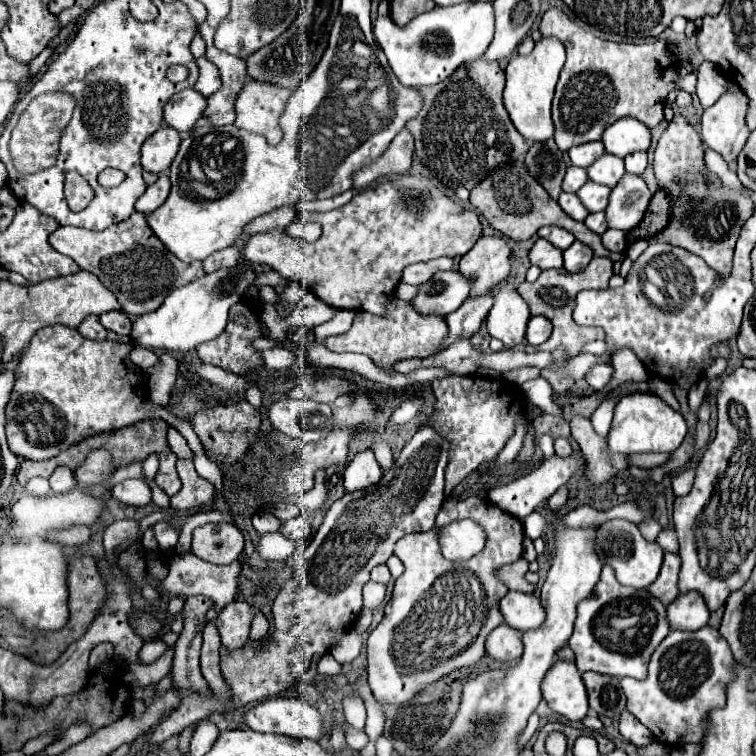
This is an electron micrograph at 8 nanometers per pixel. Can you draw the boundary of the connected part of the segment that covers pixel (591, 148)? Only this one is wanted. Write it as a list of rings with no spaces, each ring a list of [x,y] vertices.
[[[591,141],[591,143],[583,143],[579,147],[571,147],[569,149],[569,159],[577,167],[589,167],[603,153],[605,153],[603,143],[601,141]]]

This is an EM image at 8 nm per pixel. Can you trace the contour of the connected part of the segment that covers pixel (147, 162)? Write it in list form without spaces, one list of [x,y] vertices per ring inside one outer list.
[[[161,125],[141,147],[143,169],[151,173],[165,173],[179,151],[179,143],[179,133],[169,125]]]

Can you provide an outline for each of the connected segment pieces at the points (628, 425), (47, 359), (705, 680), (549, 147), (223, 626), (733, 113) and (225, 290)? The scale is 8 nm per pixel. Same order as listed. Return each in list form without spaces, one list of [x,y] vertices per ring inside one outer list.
[[[629,393],[623,395],[615,405],[615,415],[611,423],[611,431],[607,435],[607,445],[611,453],[673,453],[681,441],[685,439],[687,423],[681,413],[671,409],[661,397],[653,393]]]
[[[53,325],[39,329],[17,361],[11,401],[5,407],[9,449],[25,459],[43,461],[85,437],[115,431],[143,419],[169,417],[143,391],[143,373],[129,361],[131,343],[89,341],[77,329]]]
[[[705,625],[697,631],[671,631],[655,649],[649,663],[649,677],[637,681],[621,679],[627,695],[627,711],[631,711],[653,735],[671,747],[699,743],[707,723],[707,711],[723,707],[725,685],[731,679],[731,649],[717,629]]]
[[[547,139],[543,143],[533,143],[533,147],[527,151],[525,157],[527,169],[531,175],[547,189],[551,199],[559,199],[561,195],[561,183],[567,171],[563,151],[555,147],[553,139]]]
[[[231,601],[215,619],[217,631],[221,635],[221,643],[229,649],[243,647],[249,639],[253,613],[249,603],[245,601]]]
[[[733,85],[711,109],[705,109],[703,113],[703,143],[715,149],[729,165],[737,161],[737,155],[749,137],[745,111],[747,97],[737,85]]]
[[[239,263],[235,269],[219,269],[209,275],[203,275],[193,283],[171,291],[157,311],[137,317],[137,321],[133,323],[131,337],[141,347],[163,347],[175,353],[187,353],[199,343],[215,339],[223,333],[227,325],[229,307],[245,295],[245,291],[255,283],[255,279],[257,271],[249,263]]]

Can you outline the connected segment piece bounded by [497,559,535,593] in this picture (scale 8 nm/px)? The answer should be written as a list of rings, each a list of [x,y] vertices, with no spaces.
[[[519,559],[519,561],[511,563],[511,565],[501,567],[501,569],[497,571],[497,575],[501,577],[503,583],[507,583],[509,589],[533,593],[533,591],[535,591],[535,585],[527,583],[527,579],[525,579],[525,573],[527,573],[527,571],[529,571],[529,563],[527,563],[525,559]]]

